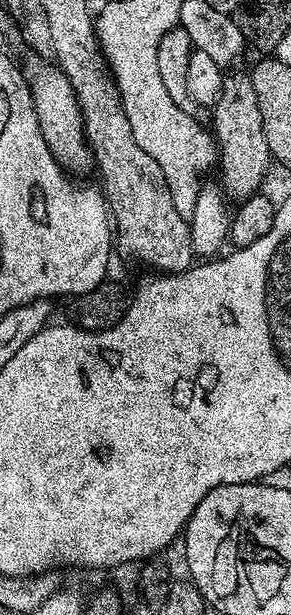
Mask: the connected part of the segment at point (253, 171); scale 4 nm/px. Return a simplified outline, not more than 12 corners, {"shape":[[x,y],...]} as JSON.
{"shape":[[236,68],[210,114],[229,199],[263,187],[274,162],[256,86]]}

